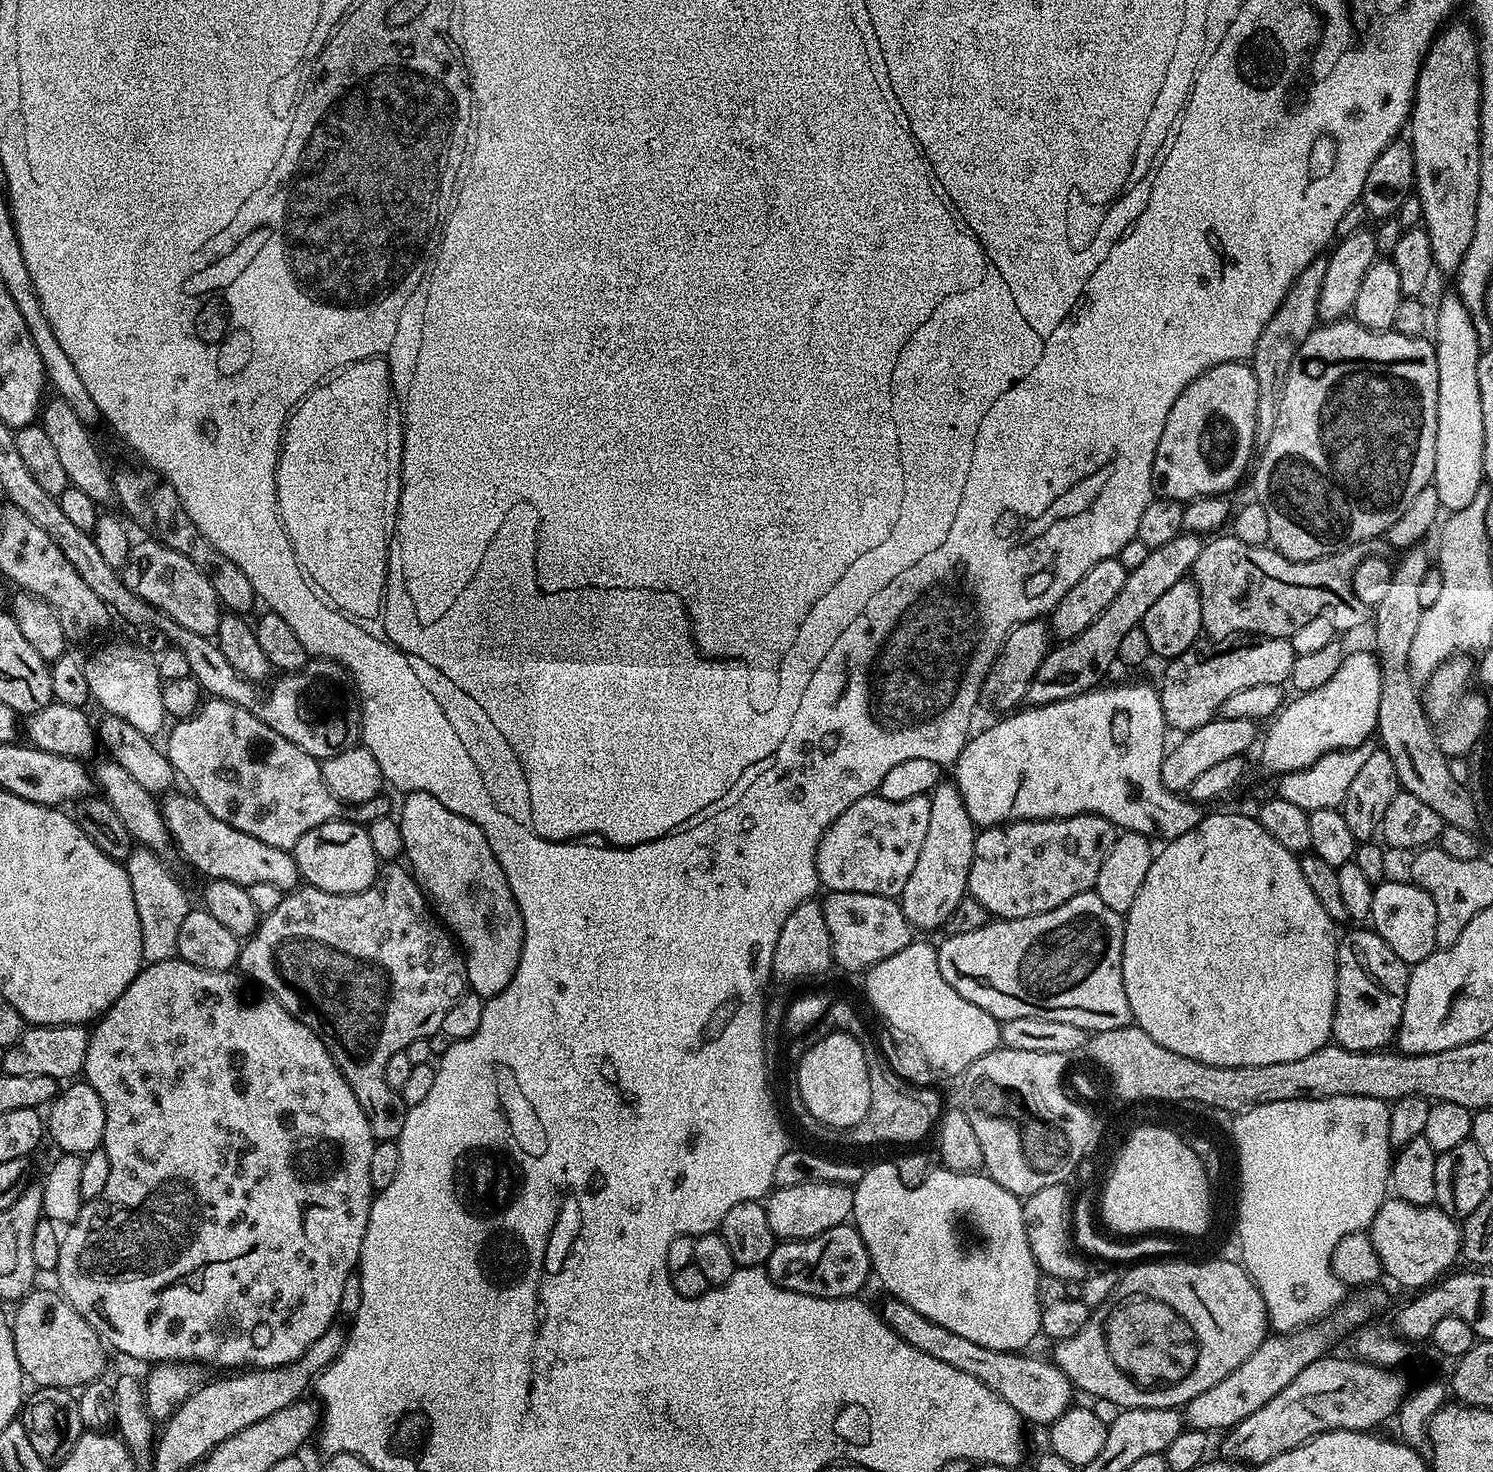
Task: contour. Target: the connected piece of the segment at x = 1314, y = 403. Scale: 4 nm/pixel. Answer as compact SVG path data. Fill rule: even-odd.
M1345 318L1321 323L1302 342L1298 354L1290 362L1290 374L1286 374L1286 386L1282 386L1282 398L1278 402L1278 420L1274 422L1274 432L1270 442L1259 453L1254 464L1256 477L1252 484L1256 487L1255 503L1266 510L1270 522L1270 544L1277 552L1291 560L1320 560L1331 556L1350 544L1372 542L1375 536L1383 537L1410 501L1414 494L1431 484L1434 474L1434 454L1436 453L1436 419L1438 418L1438 358L1436 345L1424 336L1407 336L1394 331L1372 332L1362 327L1355 318Z

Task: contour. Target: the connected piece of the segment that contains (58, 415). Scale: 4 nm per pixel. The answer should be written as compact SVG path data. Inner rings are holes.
M59 398L50 400L43 405L42 423L46 435L50 437L50 443L56 449L61 465L66 470L69 485L82 490L82 494L87 494L98 506L113 503L116 500L116 489L112 487L112 472L104 465L104 460L100 457L91 434L88 433L91 432L89 425L84 424L82 418L74 414L74 410L70 410L66 401Z

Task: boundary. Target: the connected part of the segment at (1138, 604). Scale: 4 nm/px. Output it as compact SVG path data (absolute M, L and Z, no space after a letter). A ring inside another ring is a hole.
M1183 531L1180 535L1170 538L1163 546L1149 548L1143 563L1129 571L1122 590L1118 590L1118 598L1106 606L1106 610L1082 634L1073 640L1057 643L1049 651L1047 658L1038 666L1038 674L1034 674L1034 682L1024 695L1029 705L1062 702L1066 698L1074 698L1083 692L1091 692L1101 683L1100 680L1112 664L1117 663L1116 655L1122 638L1130 630L1141 627L1146 618L1146 610L1174 586L1174 582L1185 579L1191 573L1194 562L1198 562L1198 554L1202 554L1205 541L1195 532Z

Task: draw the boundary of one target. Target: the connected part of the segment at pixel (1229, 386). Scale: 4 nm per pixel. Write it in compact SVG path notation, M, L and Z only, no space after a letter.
M1237 362L1235 364L1219 364L1210 370L1206 370L1198 378L1194 378L1194 382L1190 382L1190 386L1186 386L1186 390L1182 390L1182 394L1178 394L1178 398L1174 402L1174 406L1166 418L1166 430L1162 430L1162 438L1158 442L1158 450L1154 454L1154 466L1152 467L1152 487L1154 489L1155 495L1165 496L1171 500L1187 502L1190 500L1196 500L1199 496L1223 496L1225 494L1231 493L1231 488L1243 478L1244 471L1246 471L1247 468L1249 471L1250 465L1254 460L1254 449L1256 448L1254 430L1256 429L1257 406L1258 382L1254 378L1252 369L1247 363Z

